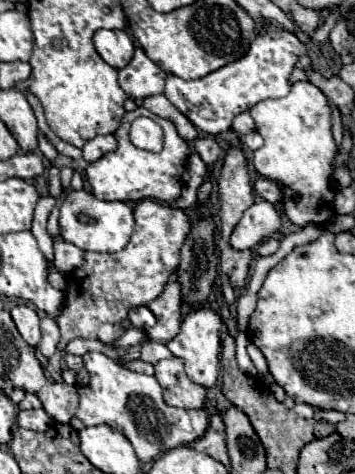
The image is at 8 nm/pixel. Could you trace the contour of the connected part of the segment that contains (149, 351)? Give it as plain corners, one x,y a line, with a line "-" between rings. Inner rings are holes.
147,341
147,343
141,347
141,357
139,357
139,359
141,359
141,361
147,361
147,363
151,363
151,365
155,365
157,361
169,359
169,357
173,357
173,355
169,353
167,345

